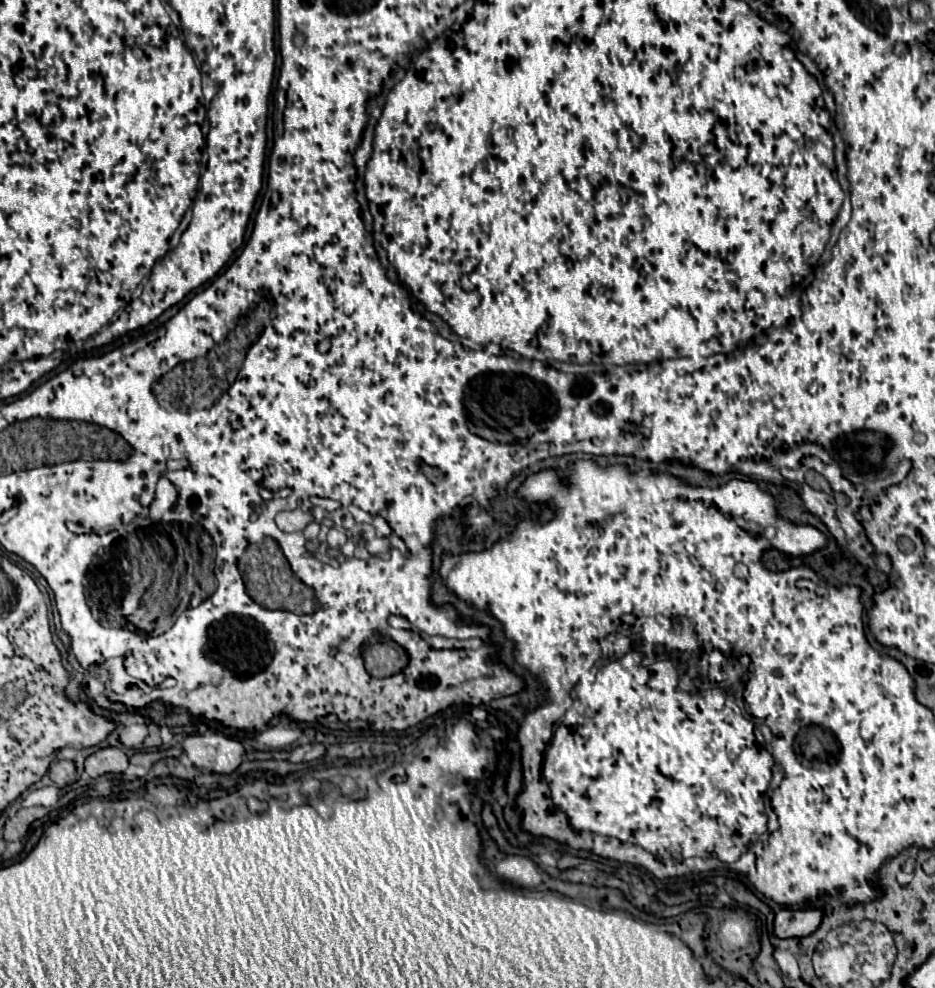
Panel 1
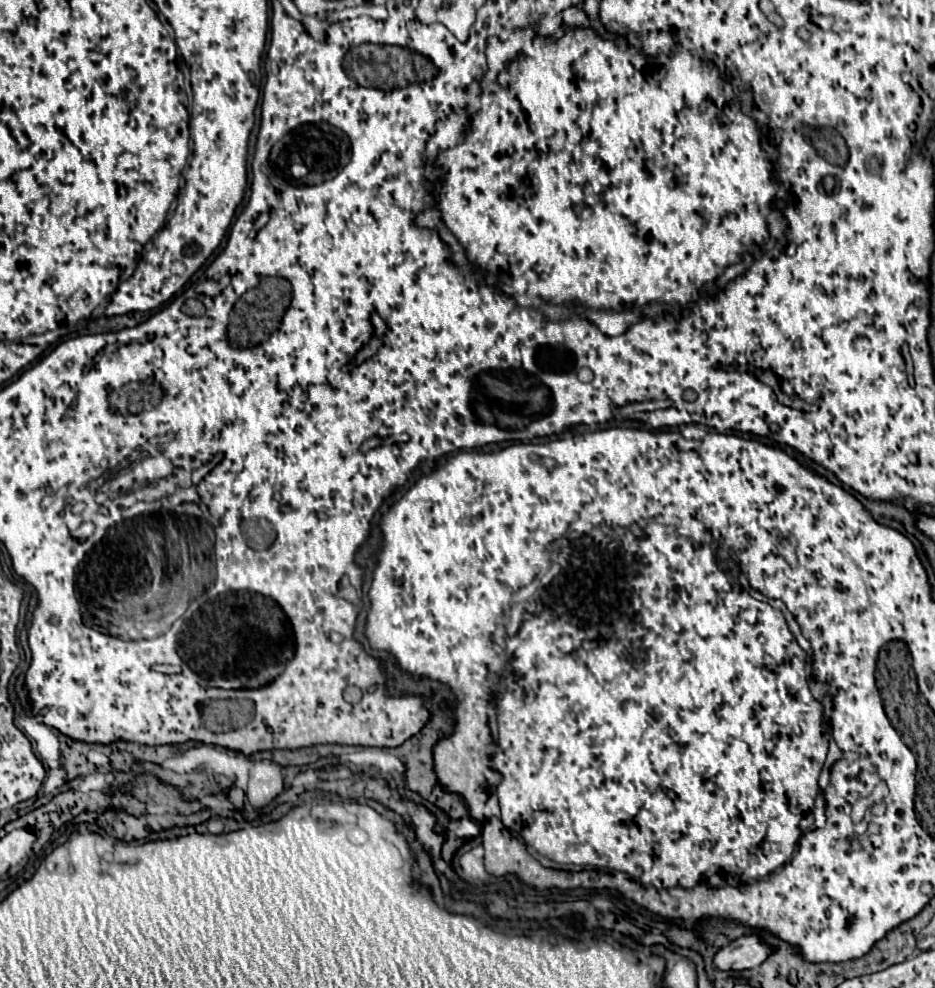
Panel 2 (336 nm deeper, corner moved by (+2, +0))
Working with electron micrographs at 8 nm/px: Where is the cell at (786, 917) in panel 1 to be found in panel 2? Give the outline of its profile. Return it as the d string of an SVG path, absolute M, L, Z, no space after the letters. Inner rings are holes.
M744 935L730 945L722 947L714 955L714 967L720 971L746 971L756 969L770 955L770 947L756 935Z

